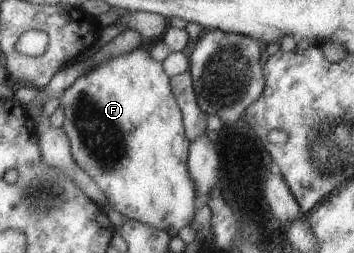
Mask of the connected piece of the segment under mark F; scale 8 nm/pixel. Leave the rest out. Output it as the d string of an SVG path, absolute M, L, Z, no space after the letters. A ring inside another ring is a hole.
M147 46L131 49L126 53L109 57L88 69L85 69L80 76L77 76L70 87L66 88L61 96L59 96L59 105L62 106L64 112L64 121L62 129L67 136L70 151L73 160L76 162L85 174L99 186L99 188L107 195L109 202L112 204L113 210L117 211L123 218L136 220L137 222L149 225L159 230L175 229L178 231L181 227L190 224L189 220L192 217L193 211L197 208L198 203L196 194L193 188L193 183L189 178L187 170L188 148L190 140L185 136L184 126L182 123L182 114L177 106L175 97L170 89L169 77L163 70L159 61L153 60L149 54Z

